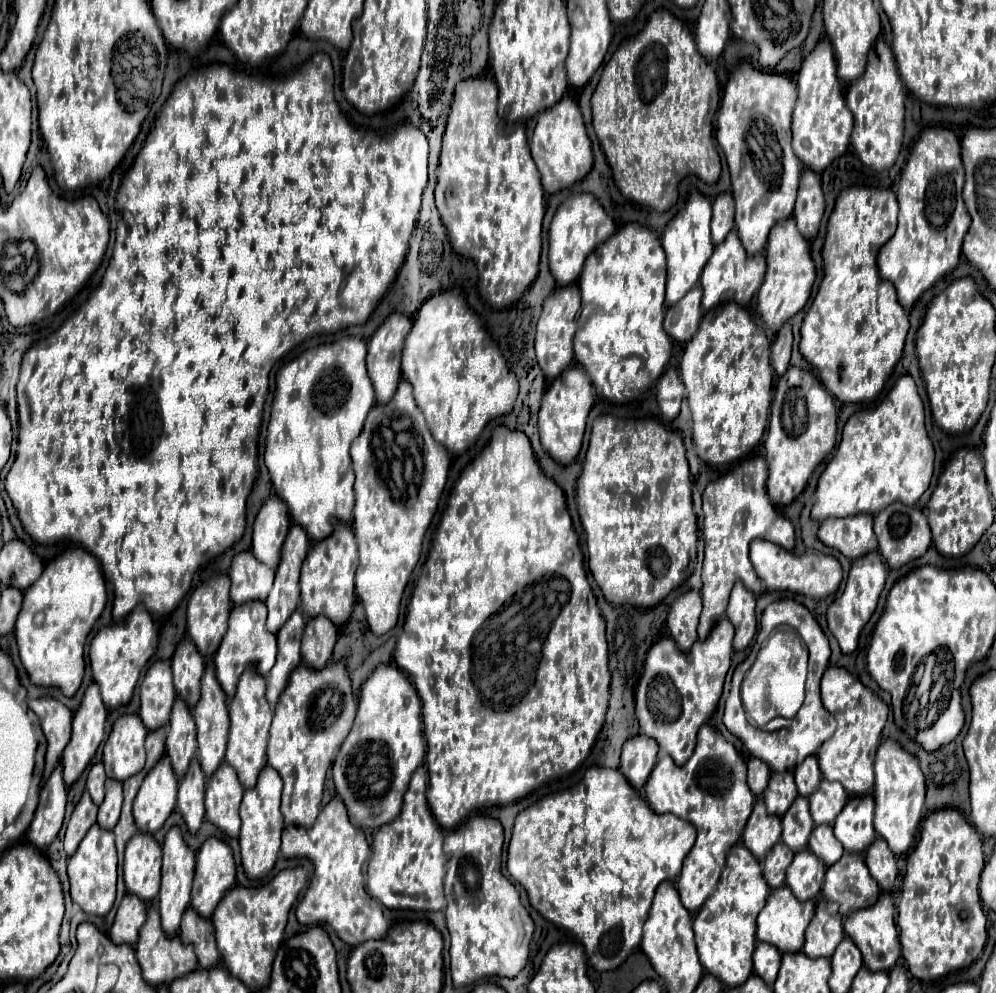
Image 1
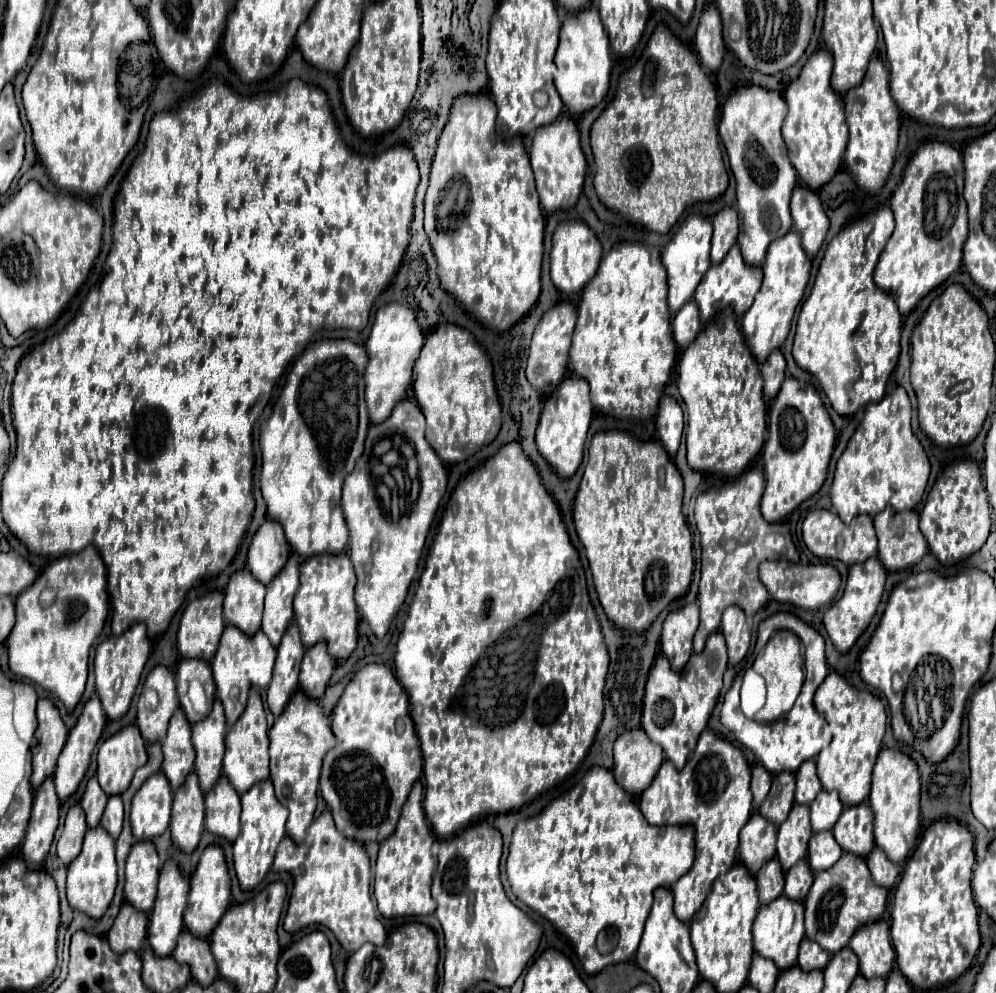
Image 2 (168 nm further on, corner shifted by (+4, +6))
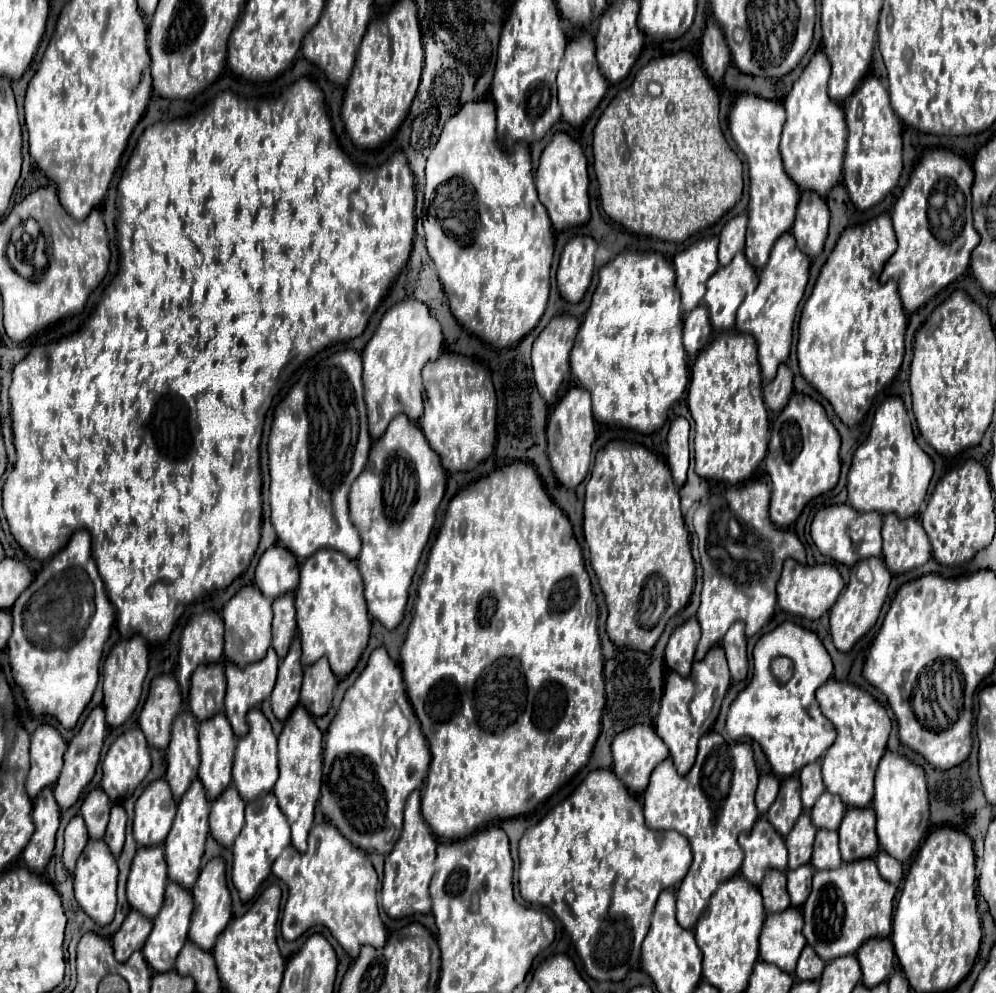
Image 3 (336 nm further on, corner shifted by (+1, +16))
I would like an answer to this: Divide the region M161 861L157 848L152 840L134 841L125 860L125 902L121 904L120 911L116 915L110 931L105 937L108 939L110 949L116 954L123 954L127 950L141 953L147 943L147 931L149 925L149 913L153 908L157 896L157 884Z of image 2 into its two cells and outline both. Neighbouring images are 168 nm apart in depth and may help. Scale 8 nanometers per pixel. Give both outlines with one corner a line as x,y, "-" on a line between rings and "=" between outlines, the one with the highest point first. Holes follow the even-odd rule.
152,840
134,841
125,860
125,902
150,913
157,896
161,865
=
123,902
110,931
105,935
110,949
116,954
123,954
127,950
140,954
147,943
148,925
149,913

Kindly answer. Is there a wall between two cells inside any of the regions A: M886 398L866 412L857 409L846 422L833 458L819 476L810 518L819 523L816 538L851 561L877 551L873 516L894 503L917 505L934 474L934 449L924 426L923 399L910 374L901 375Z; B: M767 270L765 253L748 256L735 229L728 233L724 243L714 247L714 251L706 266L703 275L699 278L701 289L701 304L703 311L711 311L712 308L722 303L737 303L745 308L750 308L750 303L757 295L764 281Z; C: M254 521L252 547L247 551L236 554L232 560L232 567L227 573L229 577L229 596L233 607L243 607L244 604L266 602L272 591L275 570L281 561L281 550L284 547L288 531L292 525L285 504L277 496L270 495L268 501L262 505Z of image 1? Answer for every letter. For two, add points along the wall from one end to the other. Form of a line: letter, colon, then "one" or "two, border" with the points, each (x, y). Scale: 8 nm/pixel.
A: two, border (872, 516), (868, 513), (832, 516), (821, 519), (818, 522)
B: one
C: two, border (249, 550), (257, 559), (274, 571)

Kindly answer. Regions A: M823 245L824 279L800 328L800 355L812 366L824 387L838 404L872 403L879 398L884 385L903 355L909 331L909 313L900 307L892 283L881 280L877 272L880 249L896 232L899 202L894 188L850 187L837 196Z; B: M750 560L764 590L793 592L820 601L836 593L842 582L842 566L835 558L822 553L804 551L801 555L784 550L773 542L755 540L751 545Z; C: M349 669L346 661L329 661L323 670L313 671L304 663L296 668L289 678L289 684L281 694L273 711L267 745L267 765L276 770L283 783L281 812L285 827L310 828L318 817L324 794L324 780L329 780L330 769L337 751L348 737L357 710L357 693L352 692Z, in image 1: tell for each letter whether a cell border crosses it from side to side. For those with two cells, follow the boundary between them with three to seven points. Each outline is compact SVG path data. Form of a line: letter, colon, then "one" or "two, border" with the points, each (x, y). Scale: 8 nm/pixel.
A: one
B: one
C: one

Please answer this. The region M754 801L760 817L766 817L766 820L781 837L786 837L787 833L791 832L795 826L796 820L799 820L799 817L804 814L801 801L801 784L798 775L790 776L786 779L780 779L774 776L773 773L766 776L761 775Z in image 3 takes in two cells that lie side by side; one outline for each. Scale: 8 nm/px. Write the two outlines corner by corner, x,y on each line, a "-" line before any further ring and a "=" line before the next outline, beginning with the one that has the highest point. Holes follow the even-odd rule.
773,773
759,777
754,801
760,817
766,817
769,807
775,803
776,797
779,795
781,781
782,779
774,776
=
798,775
782,779
779,795
766,814
766,820
781,837
786,837
804,814
801,801
801,784

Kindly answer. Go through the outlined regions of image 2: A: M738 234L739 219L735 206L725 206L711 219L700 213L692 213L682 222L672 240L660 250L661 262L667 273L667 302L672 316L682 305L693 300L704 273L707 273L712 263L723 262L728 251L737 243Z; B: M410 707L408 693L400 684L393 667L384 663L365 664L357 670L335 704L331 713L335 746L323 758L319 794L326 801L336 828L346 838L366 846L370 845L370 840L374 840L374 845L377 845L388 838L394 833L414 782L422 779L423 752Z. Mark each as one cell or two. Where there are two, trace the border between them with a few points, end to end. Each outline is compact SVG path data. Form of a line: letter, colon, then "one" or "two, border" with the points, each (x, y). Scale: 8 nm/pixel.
A: two, border (711, 219), (712, 232), (709, 253), (710, 259), (713, 262)
B: one

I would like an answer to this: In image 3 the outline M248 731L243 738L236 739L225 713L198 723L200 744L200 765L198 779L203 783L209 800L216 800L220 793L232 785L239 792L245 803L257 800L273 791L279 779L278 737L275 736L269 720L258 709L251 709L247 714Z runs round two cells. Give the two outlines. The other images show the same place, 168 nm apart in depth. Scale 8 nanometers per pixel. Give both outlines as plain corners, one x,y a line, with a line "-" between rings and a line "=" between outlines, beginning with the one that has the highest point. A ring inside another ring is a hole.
259,708
251,709
247,714
247,720
247,734
236,741
232,766
232,786
236,788
245,803
251,803
273,791
280,772
278,768
278,737
275,736
269,720
=
225,713
198,723
200,765
198,779
203,783
209,800
232,785
232,766
236,750
236,736

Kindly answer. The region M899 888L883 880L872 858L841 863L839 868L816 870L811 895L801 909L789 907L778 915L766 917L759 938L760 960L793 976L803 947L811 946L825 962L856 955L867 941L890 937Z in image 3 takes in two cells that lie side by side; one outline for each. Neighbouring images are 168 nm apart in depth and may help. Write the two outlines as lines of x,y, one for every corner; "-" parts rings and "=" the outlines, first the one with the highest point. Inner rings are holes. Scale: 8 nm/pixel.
872,858
841,863
839,868
816,870
811,895
800,909
806,946
811,946
821,960
830,962
856,955
869,940
890,937
899,888
883,880
=
789,907
778,915
769,914
759,938
760,960
793,976
803,947
806,947
803,925
803,915
798,908

